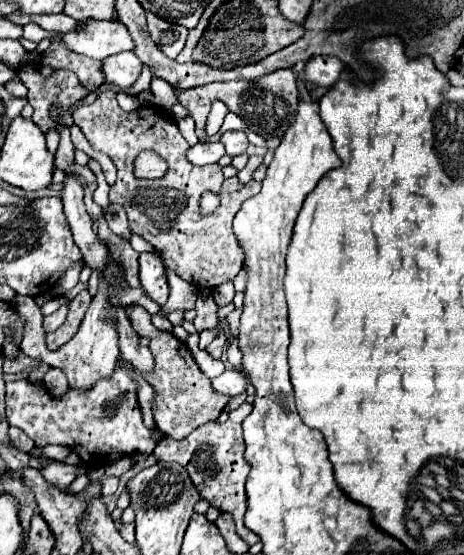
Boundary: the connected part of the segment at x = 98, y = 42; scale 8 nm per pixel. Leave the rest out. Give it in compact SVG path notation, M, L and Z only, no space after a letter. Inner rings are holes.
M83 19L79 27L67 31L61 39L71 51L91 59L103 59L121 51L131 51L133 39L119 21Z

